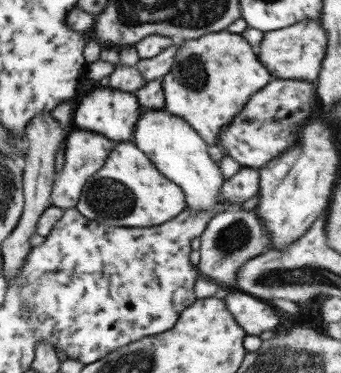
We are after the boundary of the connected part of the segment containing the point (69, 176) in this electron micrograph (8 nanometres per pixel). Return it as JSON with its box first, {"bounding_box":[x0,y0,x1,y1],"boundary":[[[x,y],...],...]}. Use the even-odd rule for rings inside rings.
{"bounding_box":[50,129,115,210],"boundary":[[[77,129],[73,133],[67,133],[63,144],[65,165],[54,176],[53,191],[50,199],[51,206],[59,207],[63,210],[75,208],[86,182],[95,173],[98,173],[99,169],[102,169],[106,159],[109,157],[109,152],[114,149],[114,145],[115,143],[108,141],[103,135],[94,132],[89,133],[89,131]]]}

